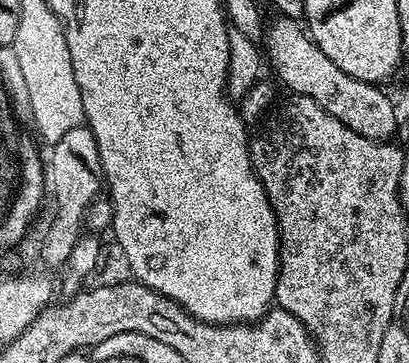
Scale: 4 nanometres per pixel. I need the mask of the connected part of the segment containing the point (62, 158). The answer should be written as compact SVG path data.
M85 125L69 130L60 141L56 141L54 146L49 148L48 152L50 156L47 154L44 159L45 186L51 196L54 194L54 209L58 216L47 229L38 255L48 266L58 269L68 263L69 254L72 253L73 246L80 236L78 229L81 225L83 227L91 205L99 198L104 180L96 149L96 137L92 137L90 128Z

